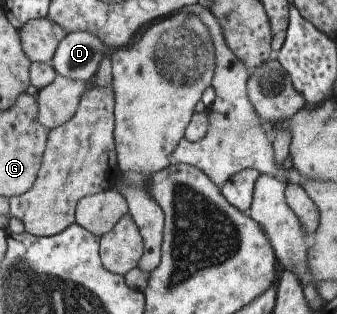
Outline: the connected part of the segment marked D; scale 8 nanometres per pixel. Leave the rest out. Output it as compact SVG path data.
M74 31L68 33L58 43L50 63L57 75L63 76L66 79L74 79L75 81L90 84L97 74L101 60L108 53L107 46L97 36L89 32Z

